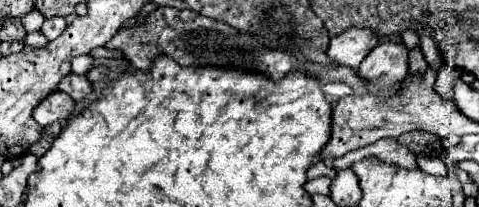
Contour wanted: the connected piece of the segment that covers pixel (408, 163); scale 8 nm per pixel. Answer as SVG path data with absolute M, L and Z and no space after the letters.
M380 139L336 159L333 168L336 171L346 169L353 163L370 156L376 156L380 161L384 161L386 165L400 167L400 169L416 169L418 167L416 157L412 157L412 153L404 145L398 145L396 139Z

